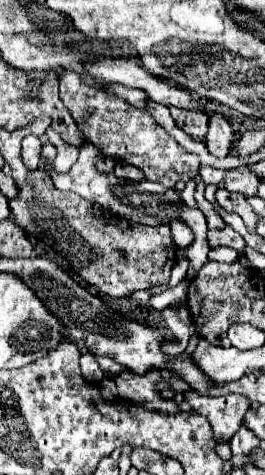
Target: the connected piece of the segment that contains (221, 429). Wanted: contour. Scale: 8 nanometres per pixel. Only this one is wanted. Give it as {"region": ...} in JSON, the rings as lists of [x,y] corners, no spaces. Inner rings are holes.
{"region":[[[185,394],[185,400],[193,406],[193,410],[205,416],[215,430],[217,442],[227,442],[239,430],[239,422],[249,408],[247,398],[241,394],[227,394],[227,396],[203,396],[203,394]]]}

